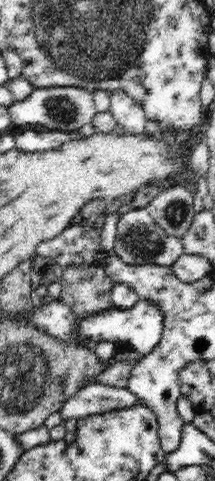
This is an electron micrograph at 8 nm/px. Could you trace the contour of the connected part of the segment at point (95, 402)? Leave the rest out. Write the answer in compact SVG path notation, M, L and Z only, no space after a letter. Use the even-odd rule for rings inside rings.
M93 383L81 388L74 396L71 396L60 412L63 422L65 422L69 419L81 420L85 416L129 408L135 404L142 404L142 400L133 395L133 392L127 387Z

